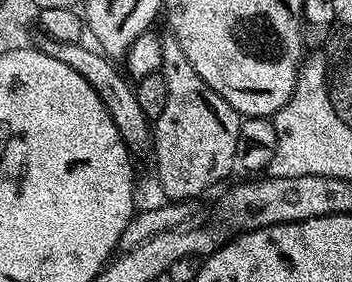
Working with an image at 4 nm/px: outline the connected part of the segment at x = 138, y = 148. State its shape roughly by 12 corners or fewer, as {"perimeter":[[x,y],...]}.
{"perimeter":[[42,38],[99,93],[130,155],[153,150],[151,120],[122,68],[84,42]]}

